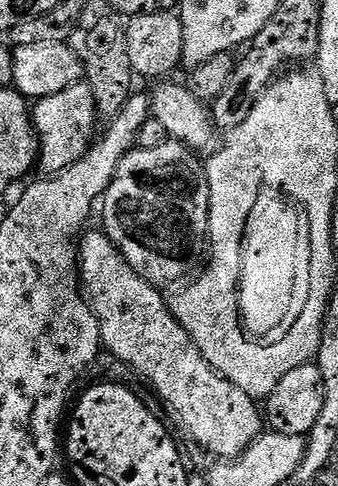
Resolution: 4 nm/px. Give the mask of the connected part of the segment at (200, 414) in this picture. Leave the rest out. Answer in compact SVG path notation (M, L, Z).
M86 230L79 241L79 287L91 313L97 318L101 330L104 350L109 350L121 363L126 363L137 375L149 382L149 387L169 406L173 419L202 447L221 461L240 458L249 446L263 434L263 415L258 404L241 389L226 383L209 362L201 356L199 349L189 340L189 335L177 324L170 304L158 288L141 279L131 265L115 249L105 236L104 230Z

